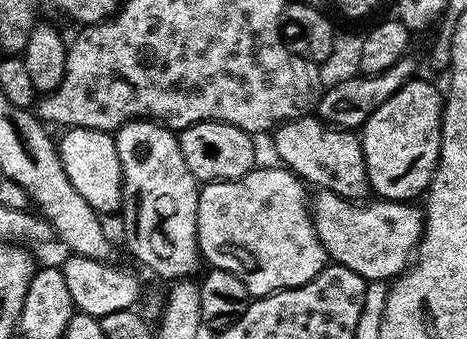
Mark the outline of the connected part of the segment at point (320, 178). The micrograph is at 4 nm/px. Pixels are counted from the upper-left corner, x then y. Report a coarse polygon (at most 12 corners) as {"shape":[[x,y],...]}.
{"shape":[[306,115],[272,130],[278,162],[310,186],[370,192],[361,138]]}

